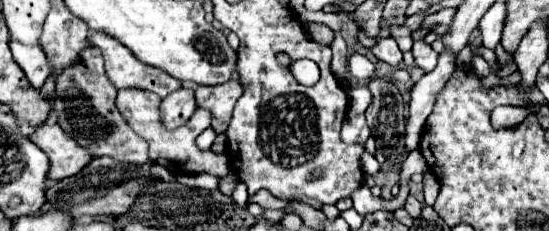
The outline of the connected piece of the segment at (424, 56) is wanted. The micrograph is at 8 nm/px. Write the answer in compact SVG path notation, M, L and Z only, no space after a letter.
M415 41L413 43L413 57L415 57L415 63L427 73L431 69L435 69L435 61L437 61L437 53L423 41Z

